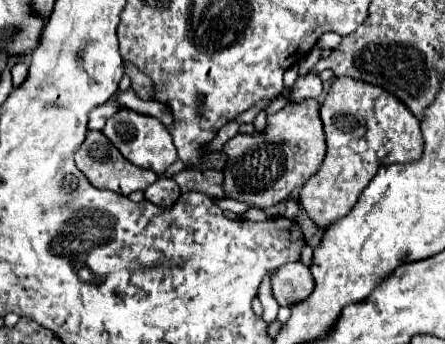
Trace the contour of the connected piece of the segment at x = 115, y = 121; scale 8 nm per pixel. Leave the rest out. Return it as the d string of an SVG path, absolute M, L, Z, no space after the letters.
M123 109L123 111L117 111L105 123L103 133L121 151L121 155L129 163L133 163L135 167L151 169L153 173L161 175L171 163L177 161L177 151L175 151L175 145L173 145L173 139L169 135L167 127L155 117L147 117L147 115L139 115L139 113L131 111L131 109Z

